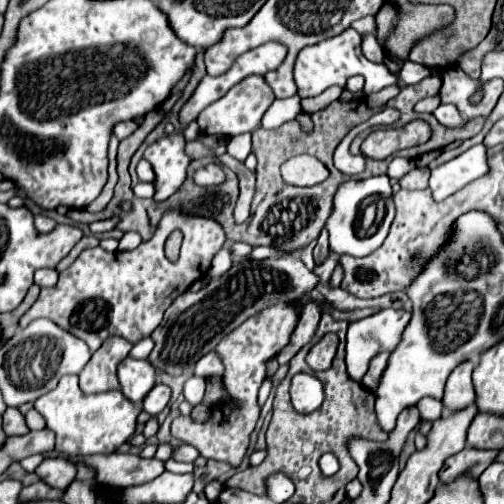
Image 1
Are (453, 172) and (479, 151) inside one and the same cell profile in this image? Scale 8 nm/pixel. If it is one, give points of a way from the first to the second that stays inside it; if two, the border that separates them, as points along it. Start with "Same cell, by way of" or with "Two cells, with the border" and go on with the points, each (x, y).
Same cell, by way of (464, 160)

